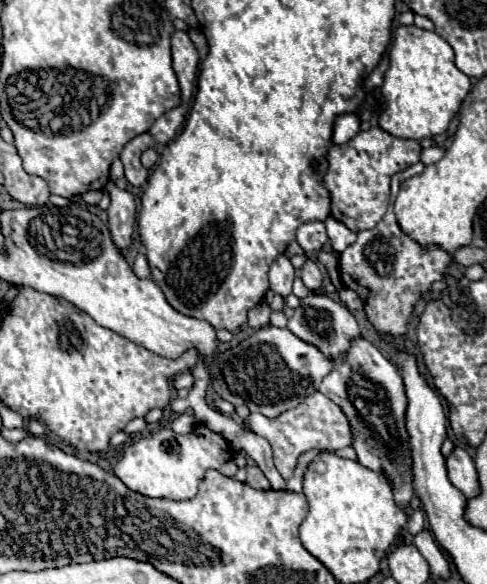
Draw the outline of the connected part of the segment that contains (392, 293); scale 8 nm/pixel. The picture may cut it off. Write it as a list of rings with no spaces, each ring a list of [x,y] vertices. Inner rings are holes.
[[[416,163],[416,165],[408,167],[406,171],[396,173],[392,177],[392,195],[390,195],[390,205],[388,205],[384,219],[374,229],[360,231],[356,243],[350,245],[338,259],[342,283],[348,289],[358,293],[358,297],[364,303],[368,321],[374,325],[374,329],[378,331],[378,335],[382,339],[384,337],[392,337],[394,341],[406,339],[408,323],[410,323],[410,317],[412,317],[412,311],[414,311],[418,299],[422,297],[422,293],[430,291],[434,281],[444,279],[446,267],[452,261],[452,257],[448,253],[444,253],[442,249],[436,249],[436,247],[424,249],[424,247],[416,245],[416,241],[412,241],[408,235],[402,233],[398,221],[394,217],[392,203],[398,195],[402,179],[420,175],[422,171],[424,171],[424,165]]]

